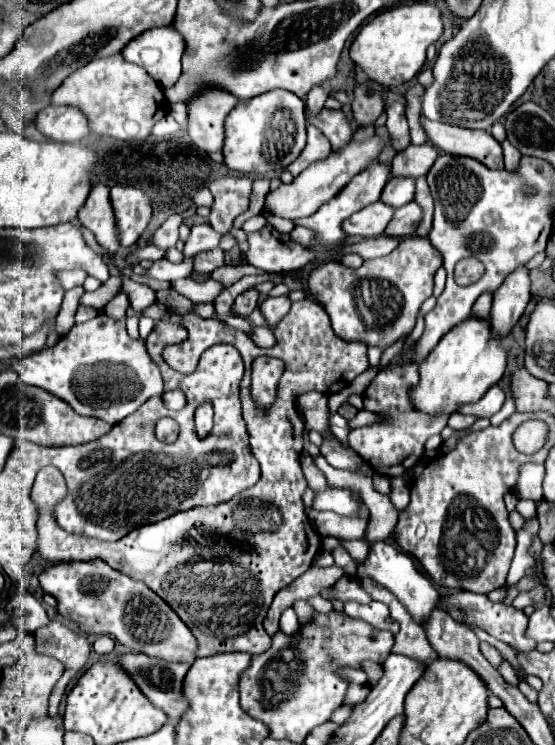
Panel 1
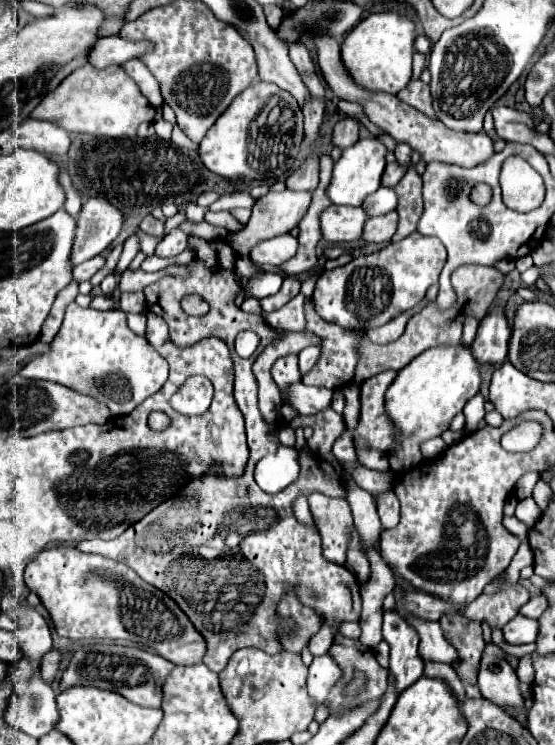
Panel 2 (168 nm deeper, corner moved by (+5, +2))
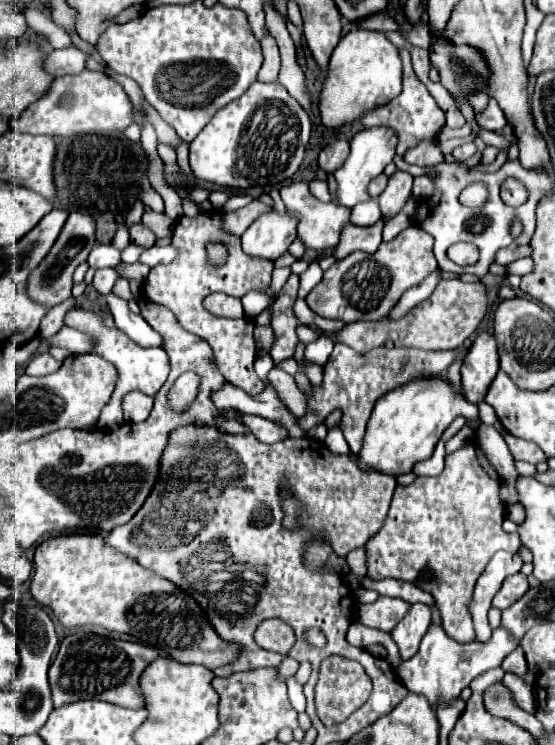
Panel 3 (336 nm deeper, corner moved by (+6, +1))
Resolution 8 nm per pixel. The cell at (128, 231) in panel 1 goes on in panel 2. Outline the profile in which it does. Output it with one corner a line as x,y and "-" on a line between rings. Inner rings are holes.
105,196
89,198
77,218
77,236
71,256
73,266
103,254
117,240
123,220
123,212

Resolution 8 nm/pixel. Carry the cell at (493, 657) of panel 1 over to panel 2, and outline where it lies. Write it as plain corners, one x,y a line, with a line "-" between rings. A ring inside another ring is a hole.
483,654
479,670
479,690
483,698
495,702
501,708
523,706
523,696
517,688
517,674
511,672
509,662

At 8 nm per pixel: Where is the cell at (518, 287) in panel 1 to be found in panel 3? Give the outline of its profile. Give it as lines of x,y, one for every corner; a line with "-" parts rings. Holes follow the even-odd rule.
490,333
478,335
462,363
462,395
478,405
484,401
492,379
498,373
498,349

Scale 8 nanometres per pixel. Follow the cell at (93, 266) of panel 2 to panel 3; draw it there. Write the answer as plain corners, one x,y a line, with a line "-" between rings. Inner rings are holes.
106,243
106,245
96,245
88,257
88,263
90,267
114,267
118,265
122,259
120,259
120,251
112,245
112,243

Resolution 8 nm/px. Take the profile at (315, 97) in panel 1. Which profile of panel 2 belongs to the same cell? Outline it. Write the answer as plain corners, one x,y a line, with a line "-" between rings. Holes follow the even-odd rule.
289,46
289,56
299,74
317,74
315,64
305,46

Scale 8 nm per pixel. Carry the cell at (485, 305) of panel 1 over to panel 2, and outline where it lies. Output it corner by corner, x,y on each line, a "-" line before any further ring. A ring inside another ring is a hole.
473,316
465,318
465,324
463,324
463,344
471,344
473,342
475,332
477,332
477,326
479,326
477,318
473,318

